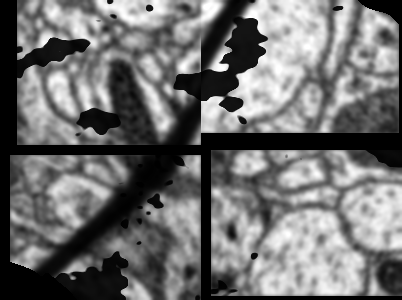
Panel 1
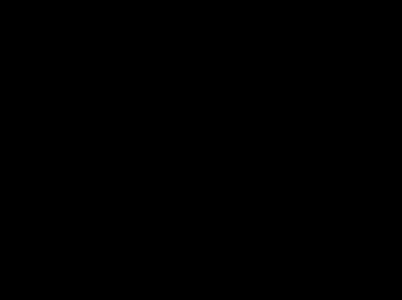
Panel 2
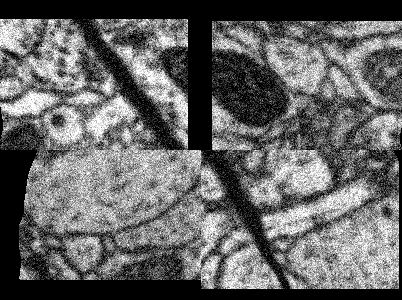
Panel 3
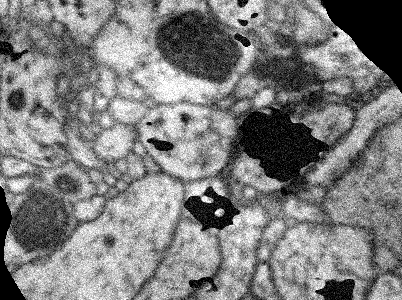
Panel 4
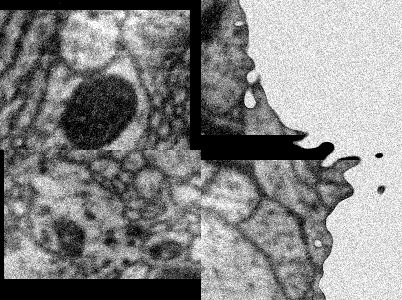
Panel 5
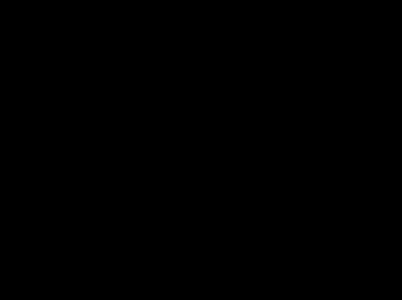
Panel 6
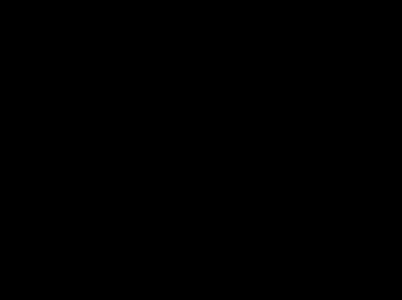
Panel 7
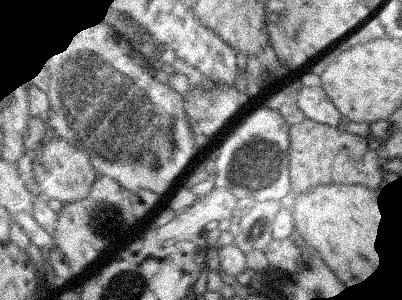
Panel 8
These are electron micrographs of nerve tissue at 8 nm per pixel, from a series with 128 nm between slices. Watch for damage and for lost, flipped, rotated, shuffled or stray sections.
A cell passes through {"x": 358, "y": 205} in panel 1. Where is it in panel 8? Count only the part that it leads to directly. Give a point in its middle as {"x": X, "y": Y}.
{"x": 366, "y": 84}

